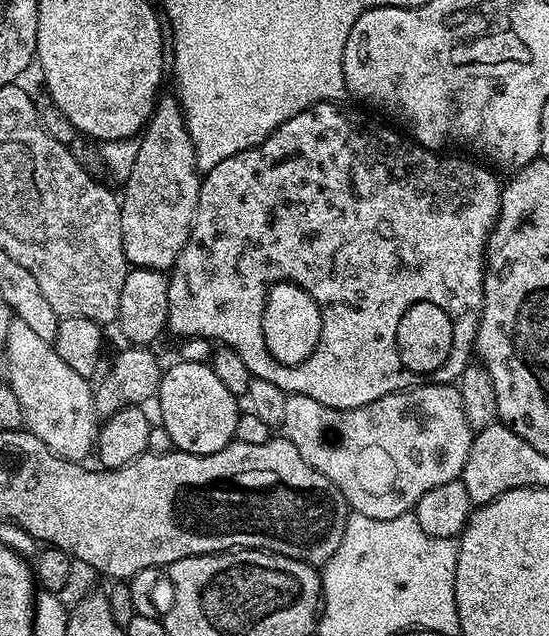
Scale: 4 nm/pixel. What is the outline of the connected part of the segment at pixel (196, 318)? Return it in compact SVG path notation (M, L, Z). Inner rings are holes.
M333 101L318 102L278 125L260 145L254 145L252 149L246 149L237 155L229 155L229 159L221 159L217 167L202 174L191 234L181 255L177 255L175 264L169 270L166 332L172 333L175 339L203 337L209 342L229 346L237 351L237 355L241 355L252 378L273 383L286 395L309 395L309 399L317 399L317 403L325 403L325 407L356 409L390 393L413 389L416 385L445 385L454 382L472 360L475 332L483 310L487 240L490 239L495 220L499 217L501 181L486 169L486 164L474 165L463 157L443 157L447 155L425 148L410 136L398 137L389 126L378 125L365 114L354 113L351 109L342 109L343 107ZM280 281L291 282L303 288L316 301L323 316L323 330L315 352L296 365L278 362L266 349L265 336L262 334L262 311L267 292Z

